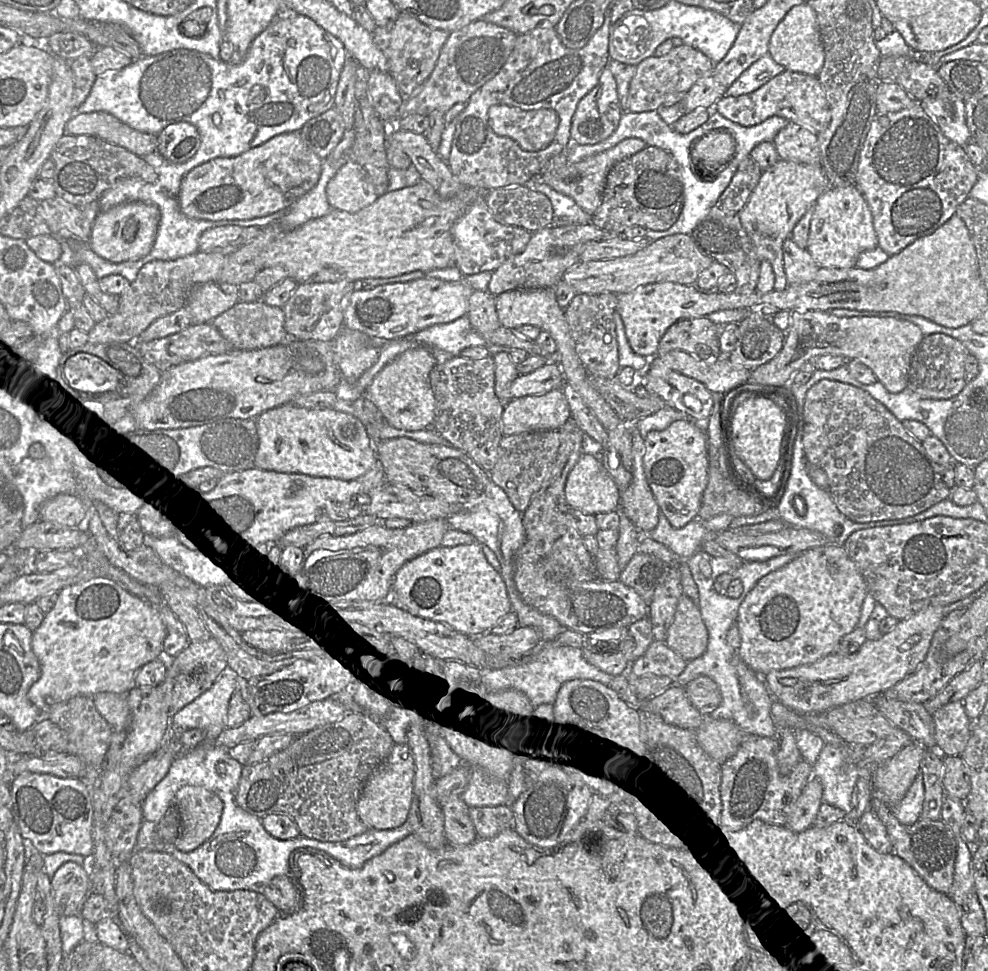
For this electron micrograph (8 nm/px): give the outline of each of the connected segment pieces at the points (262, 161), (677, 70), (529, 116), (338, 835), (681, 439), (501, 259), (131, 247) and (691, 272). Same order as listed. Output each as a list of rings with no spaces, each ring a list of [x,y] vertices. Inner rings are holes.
[[[299,132],[276,135],[235,157],[217,157],[192,170],[182,179],[178,201],[184,215],[199,220],[248,220],[285,211],[318,182],[323,160],[302,140]]]
[[[682,44],[674,46],[666,55],[650,56],[636,66],[630,82],[626,111],[647,112],[657,110],[671,93],[686,93],[696,82],[712,74],[714,63],[701,51]]]
[[[508,105],[491,106],[488,119],[495,134],[513,139],[526,151],[548,146],[559,124],[559,116],[553,109],[521,110]]]
[[[348,712],[343,718],[335,722],[317,727],[307,733],[297,736],[287,748],[274,753],[266,760],[254,765],[243,766],[238,789],[235,795],[235,802],[244,811],[258,817],[259,819],[262,819],[266,815],[272,813],[286,814],[296,822],[300,835],[308,838],[323,842],[340,842],[347,840],[351,837],[363,834],[370,829],[370,827],[360,819],[357,812],[357,803],[367,779],[374,769],[390,755],[394,745],[395,742],[393,741],[389,732],[373,717],[364,712]]]
[[[689,418],[676,420],[665,430],[648,432],[644,446],[644,473],[660,512],[674,528],[682,528],[698,518],[708,482],[707,439],[703,425]]]
[[[479,192],[471,206],[452,226],[455,265],[464,276],[493,272],[512,256],[522,252],[532,233],[518,226],[506,225],[494,218],[486,202],[486,193]]]
[[[127,202],[116,205],[107,211],[99,211],[95,217],[88,245],[99,257],[112,262],[138,260],[152,249],[160,221],[157,206],[145,202]]]
[[[675,234],[651,241],[647,247],[629,256],[579,262],[568,269],[561,279],[577,294],[623,294],[633,291],[638,286],[657,282],[696,285],[698,277],[713,261],[699,250],[691,235]]]

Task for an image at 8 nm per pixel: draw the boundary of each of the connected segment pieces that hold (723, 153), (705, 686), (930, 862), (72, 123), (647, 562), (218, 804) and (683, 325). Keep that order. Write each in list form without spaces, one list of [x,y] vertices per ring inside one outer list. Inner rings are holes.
[[[725,128],[714,129],[697,139],[693,152],[697,161],[727,163],[735,154],[735,141]]]
[[[699,676],[685,686],[690,703],[708,717],[721,703],[722,695],[718,685],[707,676]]]
[[[877,797],[872,798],[870,810],[885,826],[893,846],[893,853],[913,868],[929,887],[937,892],[949,895],[957,857],[957,843],[951,828],[941,819],[919,819],[913,825],[903,825],[894,816],[891,809]]]
[[[104,111],[74,113],[66,123],[65,135],[91,135],[143,157],[157,149],[157,135],[141,132]]]
[[[636,552],[621,571],[619,581],[650,602],[669,574],[670,564],[650,554]]]
[[[199,786],[180,788],[174,799],[180,815],[180,833],[174,842],[182,852],[191,852],[205,843],[219,825],[223,803],[214,793]]]
[[[707,317],[683,319],[671,325],[662,336],[655,356],[660,356],[672,350],[681,350],[701,360],[716,360],[723,355],[719,348],[721,327]]]

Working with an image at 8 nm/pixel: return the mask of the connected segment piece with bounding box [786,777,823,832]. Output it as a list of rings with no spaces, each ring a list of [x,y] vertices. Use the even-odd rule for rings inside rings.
[[[812,777],[797,799],[787,822],[794,832],[802,832],[813,826],[817,813],[823,803],[823,787],[819,779]]]

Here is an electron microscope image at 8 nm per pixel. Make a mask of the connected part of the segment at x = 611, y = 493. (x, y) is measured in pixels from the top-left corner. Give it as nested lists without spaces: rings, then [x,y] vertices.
[[[583,453],[580,455],[567,476],[564,492],[567,505],[586,514],[609,512],[620,506],[620,492],[613,478],[602,466],[599,456]]]

